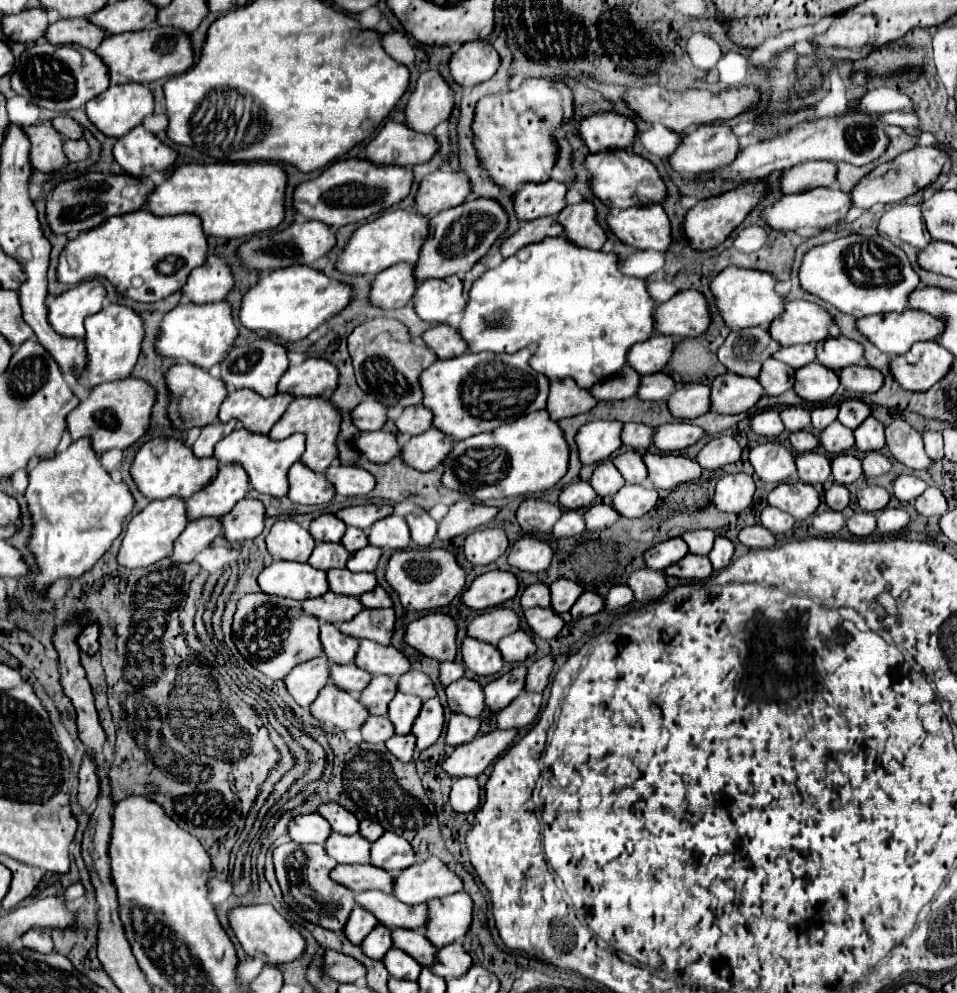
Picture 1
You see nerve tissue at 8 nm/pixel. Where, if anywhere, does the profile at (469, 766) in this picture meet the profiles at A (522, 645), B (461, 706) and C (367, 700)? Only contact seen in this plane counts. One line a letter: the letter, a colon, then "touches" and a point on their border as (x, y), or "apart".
A: apart
B: apart
C: apart

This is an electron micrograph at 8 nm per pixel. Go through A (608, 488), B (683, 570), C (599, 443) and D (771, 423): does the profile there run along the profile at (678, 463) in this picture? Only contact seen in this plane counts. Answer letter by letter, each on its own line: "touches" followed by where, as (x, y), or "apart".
A: apart
B: apart
C: apart
D: apart

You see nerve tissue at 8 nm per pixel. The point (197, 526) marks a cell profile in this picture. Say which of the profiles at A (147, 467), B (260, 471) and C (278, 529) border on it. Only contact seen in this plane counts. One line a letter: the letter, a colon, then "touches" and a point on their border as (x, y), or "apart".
A: apart
B: apart
C: apart

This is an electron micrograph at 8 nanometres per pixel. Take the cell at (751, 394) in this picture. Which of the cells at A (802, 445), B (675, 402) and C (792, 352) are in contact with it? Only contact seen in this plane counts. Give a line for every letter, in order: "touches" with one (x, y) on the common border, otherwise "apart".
A: apart
B: touches (709, 398)
C: apart

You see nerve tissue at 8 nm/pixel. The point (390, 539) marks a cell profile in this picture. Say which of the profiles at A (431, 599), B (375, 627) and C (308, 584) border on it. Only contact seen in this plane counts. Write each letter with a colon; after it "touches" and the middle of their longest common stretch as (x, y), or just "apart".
A: touches (403, 548)
B: apart
C: apart

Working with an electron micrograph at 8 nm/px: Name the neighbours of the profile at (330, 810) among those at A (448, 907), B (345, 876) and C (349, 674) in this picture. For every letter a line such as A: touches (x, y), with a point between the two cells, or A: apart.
A: apart
B: apart
C: apart

